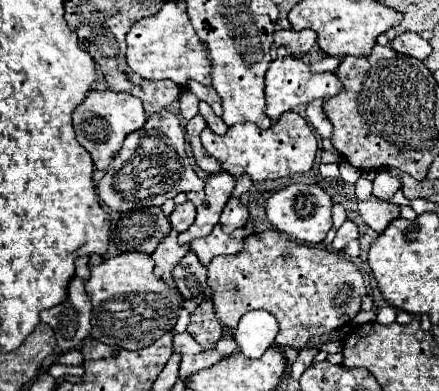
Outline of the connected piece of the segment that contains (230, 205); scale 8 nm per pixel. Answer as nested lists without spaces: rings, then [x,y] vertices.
[[[231,197],[223,209],[223,215],[221,215],[221,227],[225,233],[233,233],[235,229],[239,227],[245,227],[249,219],[249,211],[247,207],[241,203],[241,199],[237,197]]]

